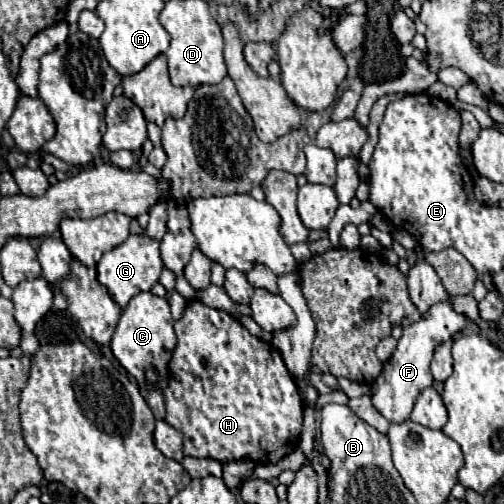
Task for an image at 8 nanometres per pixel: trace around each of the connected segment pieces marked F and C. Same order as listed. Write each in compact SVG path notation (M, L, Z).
M447 298L445 302L433 304L425 318L403 328L403 336L397 344L397 350L389 358L389 362L383 366L383 372L377 378L377 390L371 394L373 406L389 422L403 422L409 418L419 392L433 384L429 364L431 364L435 348L447 340L453 340L453 336L465 328L465 322L467 322L467 316L461 312L455 312L451 298Z
M139 292L137 296L129 300L129 304L125 306L119 318L119 324L111 340L111 350L113 350L113 356L119 360L119 364L131 376L135 376L139 384L145 384L145 370L149 366L167 374L167 362L171 358L175 344L177 344L177 338L173 332L173 318L169 312L169 302L151 292Z

